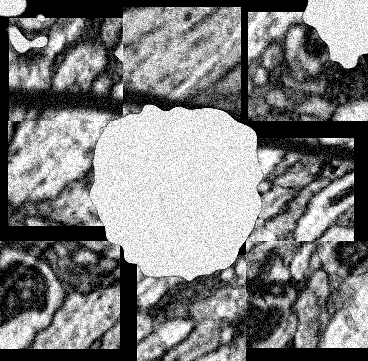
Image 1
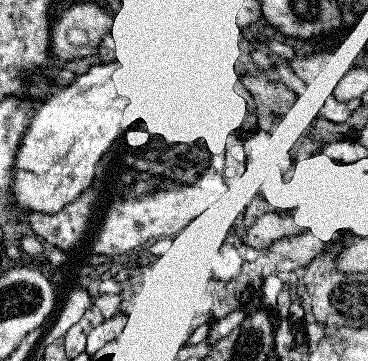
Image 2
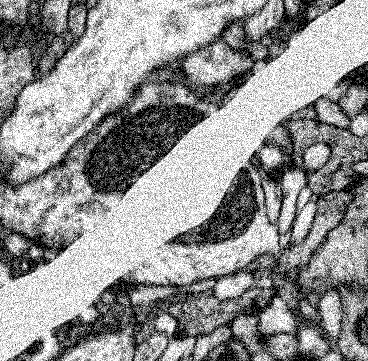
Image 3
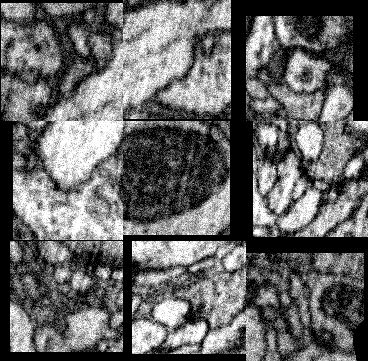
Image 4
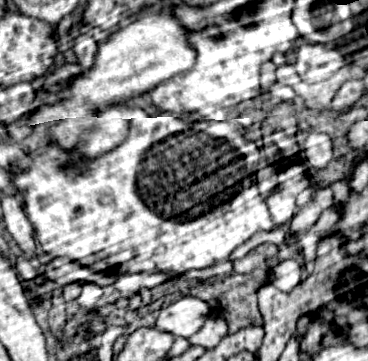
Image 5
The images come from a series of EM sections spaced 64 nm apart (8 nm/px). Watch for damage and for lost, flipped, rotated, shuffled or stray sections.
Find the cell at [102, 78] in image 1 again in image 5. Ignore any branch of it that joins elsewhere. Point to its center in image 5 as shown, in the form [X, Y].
[85, 47]

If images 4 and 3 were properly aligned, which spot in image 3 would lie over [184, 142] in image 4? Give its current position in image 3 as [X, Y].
[181, 122]

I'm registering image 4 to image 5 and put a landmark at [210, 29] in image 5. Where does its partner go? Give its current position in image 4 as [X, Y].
[198, 32]

